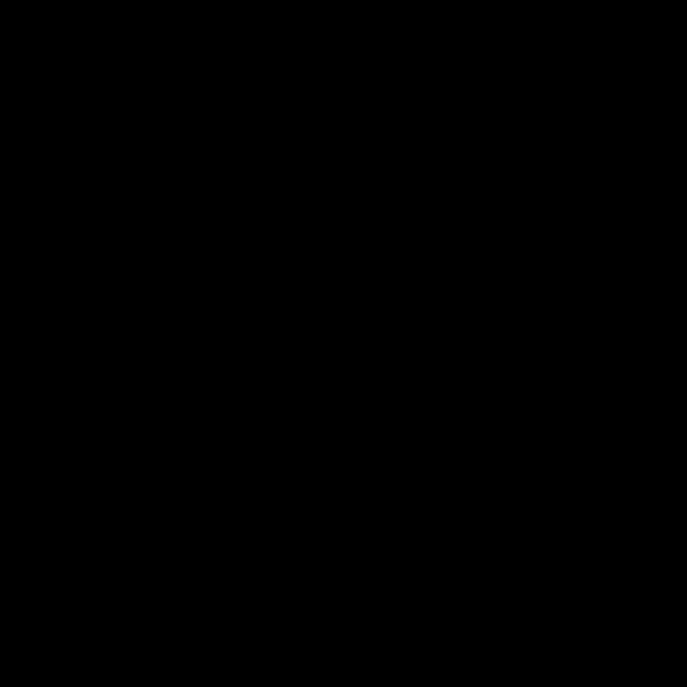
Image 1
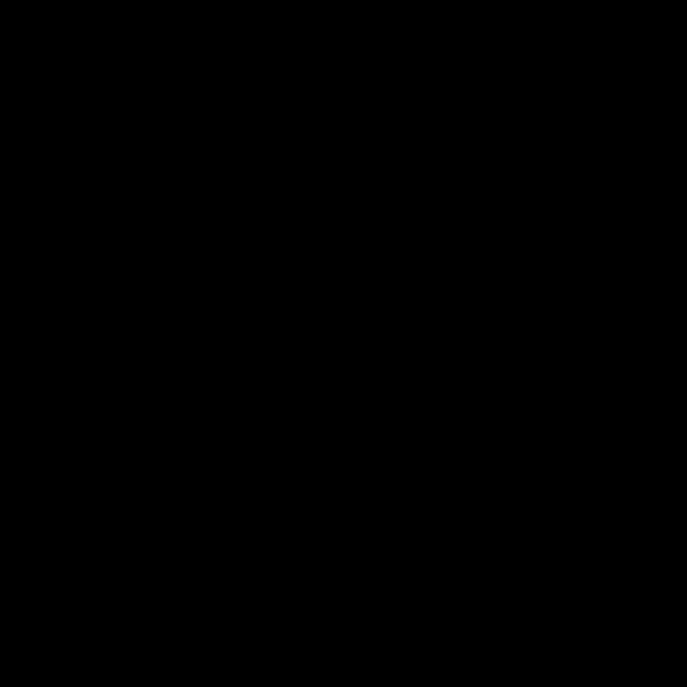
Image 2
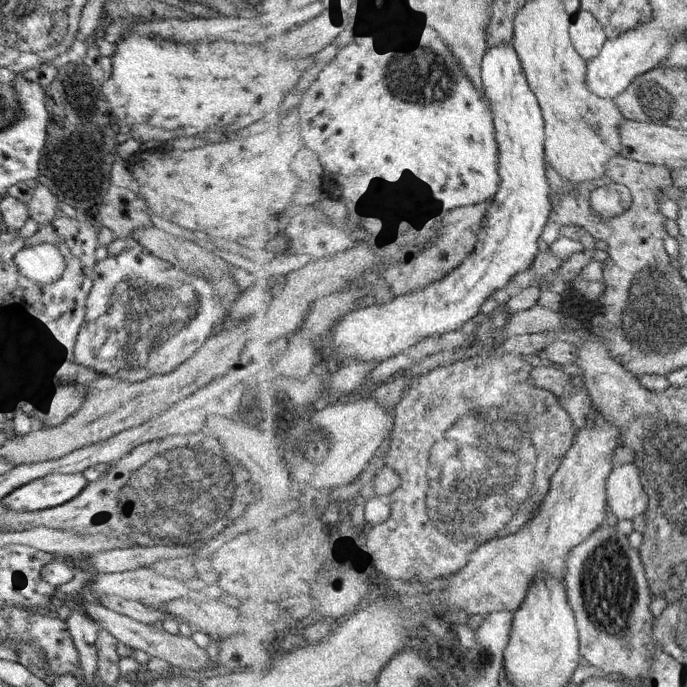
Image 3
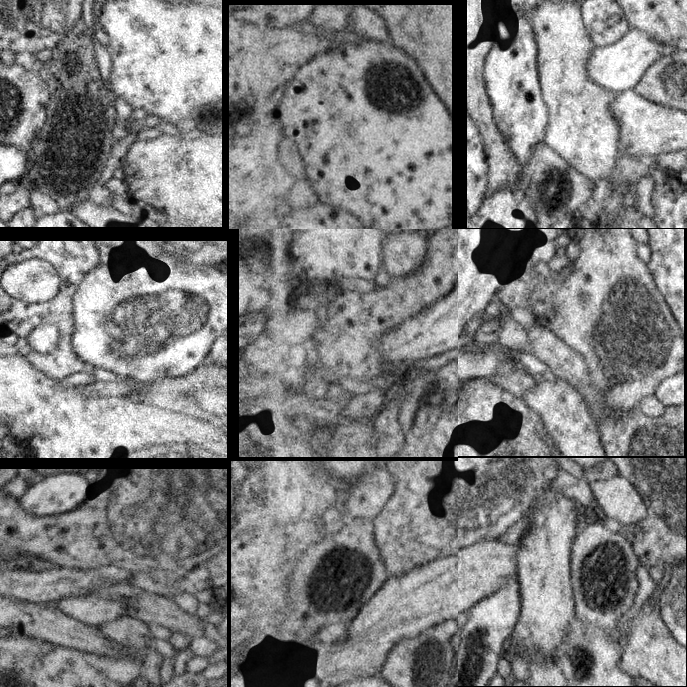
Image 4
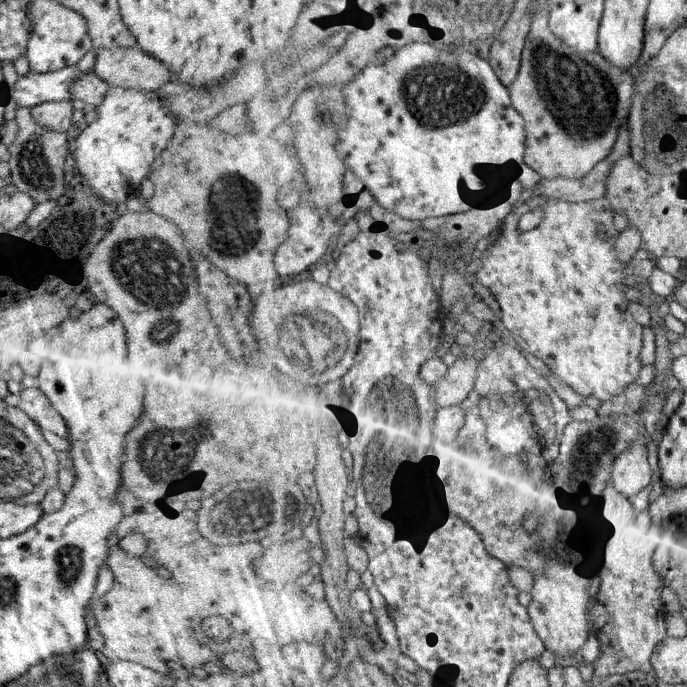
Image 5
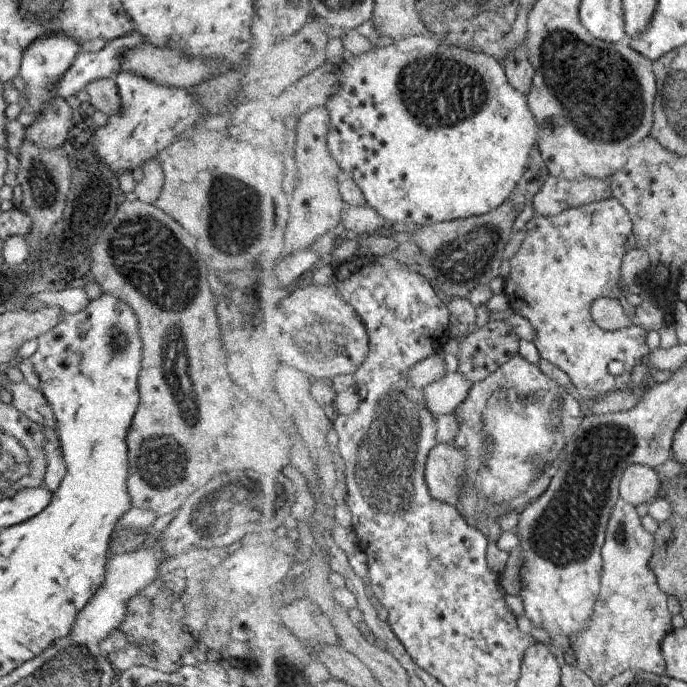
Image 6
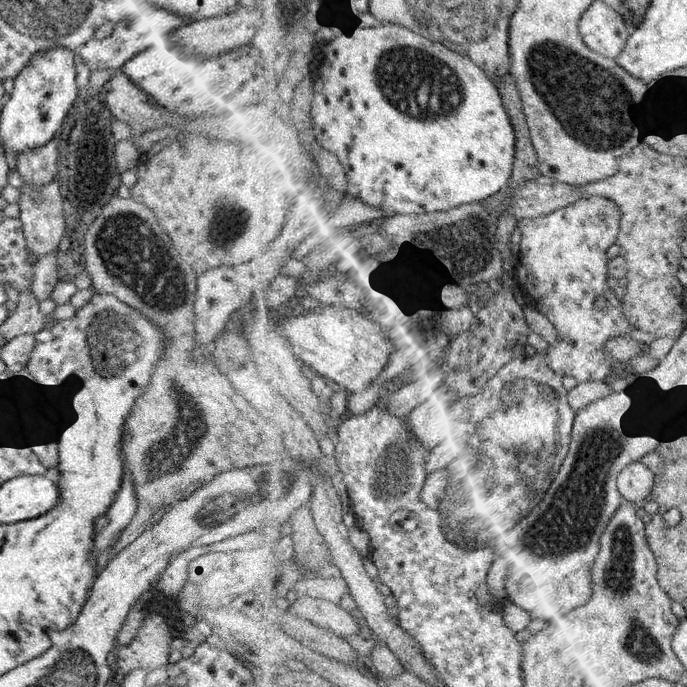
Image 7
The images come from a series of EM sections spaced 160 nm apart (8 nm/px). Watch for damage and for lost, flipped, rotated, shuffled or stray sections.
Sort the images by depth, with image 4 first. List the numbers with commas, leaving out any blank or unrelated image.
4, 3, 7, 6, 5

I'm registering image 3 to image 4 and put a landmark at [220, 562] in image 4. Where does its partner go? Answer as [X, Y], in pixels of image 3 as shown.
[217, 549]

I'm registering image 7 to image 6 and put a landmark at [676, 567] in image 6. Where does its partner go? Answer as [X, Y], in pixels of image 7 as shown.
[681, 564]

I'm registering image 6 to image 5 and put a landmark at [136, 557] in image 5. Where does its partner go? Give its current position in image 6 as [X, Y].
[134, 557]

